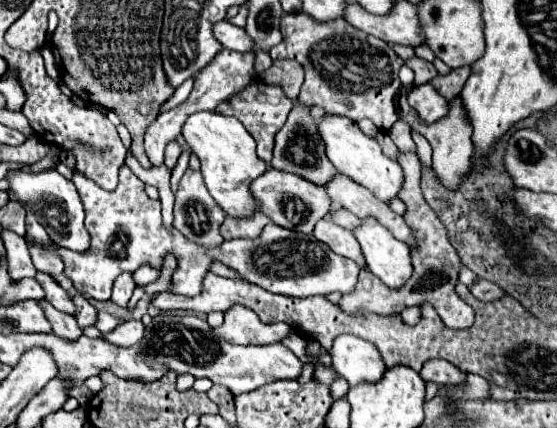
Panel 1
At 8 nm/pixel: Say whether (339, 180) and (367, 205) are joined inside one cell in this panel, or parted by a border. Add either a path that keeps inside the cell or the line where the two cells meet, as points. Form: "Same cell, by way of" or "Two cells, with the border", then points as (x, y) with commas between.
Same cell, by way of (352, 196)

